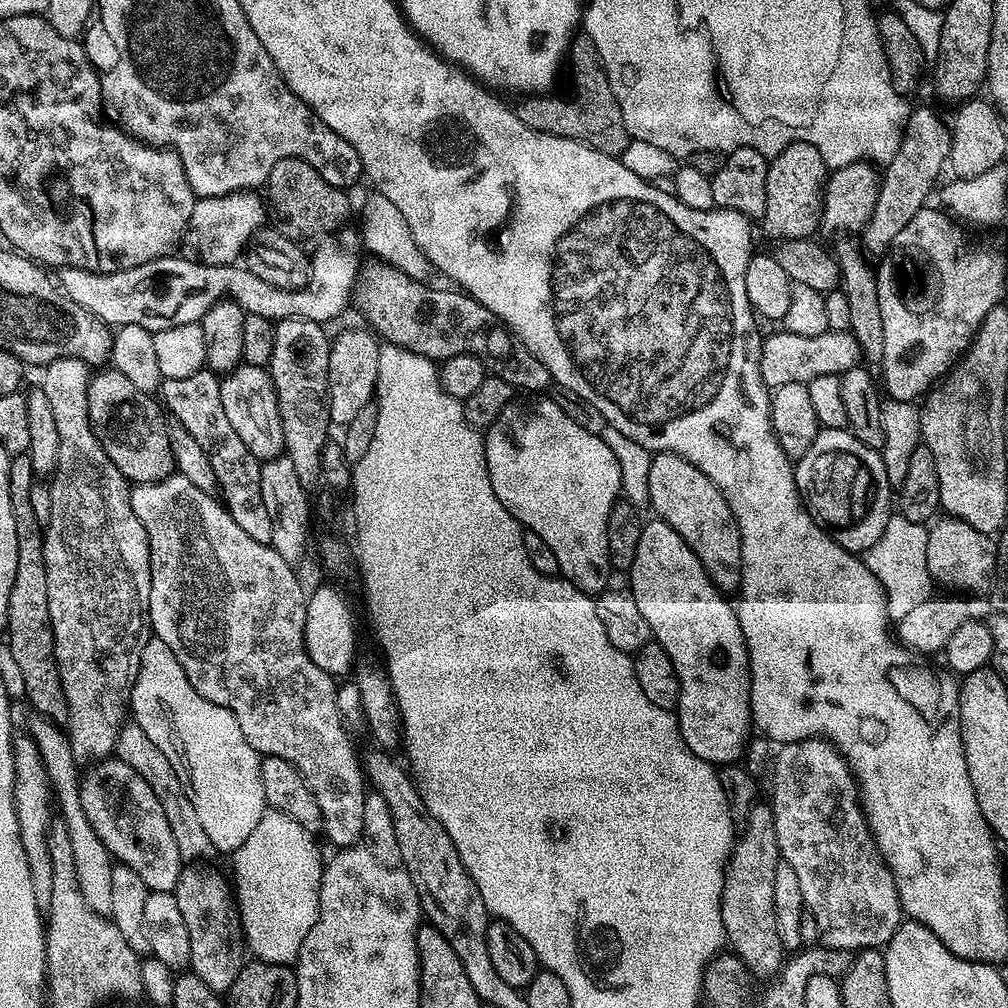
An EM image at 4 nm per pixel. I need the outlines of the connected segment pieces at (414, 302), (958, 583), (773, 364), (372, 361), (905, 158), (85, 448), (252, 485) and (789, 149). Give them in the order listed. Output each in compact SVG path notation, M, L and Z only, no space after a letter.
M372 262L369 268L367 265L363 269L362 290L355 293L354 300L357 305L360 303L371 329L389 344L397 344L433 362L443 362L458 354L474 354L491 375L502 378L502 382L514 390L521 388L528 392L524 394L543 393L540 391L553 383L546 366L542 366L482 302L463 290L447 292L444 288L427 288L426 285L396 268Z
M955 518L935 521L928 531L926 564L933 581L962 594L978 596L993 587L996 574L996 543L989 535L981 533L968 523Z
M779 330L773 336L765 335L760 346L760 377L765 388L775 390L778 386L790 386L790 382L808 385L818 374L834 374L857 367L862 357L851 332L823 332L817 336L794 334Z
M367 327L348 328L331 341L328 367L328 419L333 425L347 426L358 413L373 403L378 382L378 354L382 344Z
M913 107L904 124L904 136L900 139L898 150L880 176L874 214L870 214L867 224L864 225L862 248L869 257L883 257L894 238L898 238L898 233L905 228L906 222L910 222L910 218L914 218L914 214L918 214L918 210L929 203L928 195L931 194L932 187L933 192L937 187L936 179L939 178L940 171L946 168L951 149L951 127L945 121L943 124L940 120L932 120L930 109Z
M67 356L61 360L47 365L43 369L44 381L42 387L46 398L50 398L50 410L54 413L54 423L58 429L58 466L55 476L51 477L52 501L48 504L48 516L46 512L46 527L44 528L44 561L46 562L46 598L50 598L50 622L54 630L54 658L58 662L58 674L62 678L62 690L66 693L66 706L68 707L68 722L66 735L72 744L72 753L77 765L96 766L109 759L116 751L116 743L120 737L120 731L124 728L130 716L132 703L132 687L138 678L140 669L140 655L150 638L150 542L146 538L146 530L142 530L142 522L132 509L132 493L129 481L110 462L106 450L94 438L90 418L88 417L88 382L90 379L89 365Z
M201 370L190 374L190 378L164 380L158 389L158 396L170 415L178 418L178 422L182 422L186 430L190 430L198 446L206 450L206 458L210 458L210 466L214 468L219 499L228 509L230 518L234 518L234 522L238 522L238 526L242 526L242 531L250 534L254 542L271 544L274 522L270 522L266 502L262 502L261 461L256 460L254 454L246 450L242 438L234 434L234 426L230 426L226 410L222 410L220 382L221 377L217 373Z
M794 142L784 144L779 154L771 157L766 174L766 210L762 217L764 232L768 236L773 236L773 241L790 239L809 239L820 227L820 214L822 211L822 201L824 199L824 185L830 175L830 169L822 162L822 154L814 150L806 142Z

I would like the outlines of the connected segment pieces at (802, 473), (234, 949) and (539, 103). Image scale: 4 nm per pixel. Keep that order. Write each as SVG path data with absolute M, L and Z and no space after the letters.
M825 428L816 435L810 450L795 461L794 471L805 510L838 546L863 554L878 542L894 508L894 488L888 483L877 449L858 442L847 428Z
M183 869L175 896L190 938L190 970L210 987L224 994L232 988L244 965L244 943L230 894L194 870Z
M582 30L573 36L566 53L567 67L572 67L572 85L568 92L561 96L552 94L528 94L523 97L514 111L518 119L526 122L530 130L538 130L546 134L554 134L558 138L570 138L590 146L590 150L598 150L607 156L623 157L630 145L630 137L622 122L622 110L614 98L614 90L610 90L610 82L606 70L600 61L598 46L590 42L590 38Z

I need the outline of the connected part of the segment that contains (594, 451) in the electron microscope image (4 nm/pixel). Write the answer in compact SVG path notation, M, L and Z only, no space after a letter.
M552 399L525 400L528 400L525 404L508 404L506 410L502 410L502 414L498 414L496 421L483 433L490 486L494 486L498 502L510 510L521 528L538 534L538 538L542 538L542 542L554 550L563 579L569 580L578 590L599 594L609 587L606 526L610 510L622 496L618 458L614 458L614 450L606 446L601 436L590 434L590 430L582 430L582 426L578 426L578 422L567 416Z

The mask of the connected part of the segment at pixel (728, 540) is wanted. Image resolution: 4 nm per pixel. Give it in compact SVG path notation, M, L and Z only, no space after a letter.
M673 452L655 453L650 462L648 504L656 511L653 513L665 520L682 537L686 546L694 550L698 562L702 562L706 574L721 592L731 594L739 589L742 558L740 528L726 498L718 486L714 486L714 482L702 474L702 470Z

